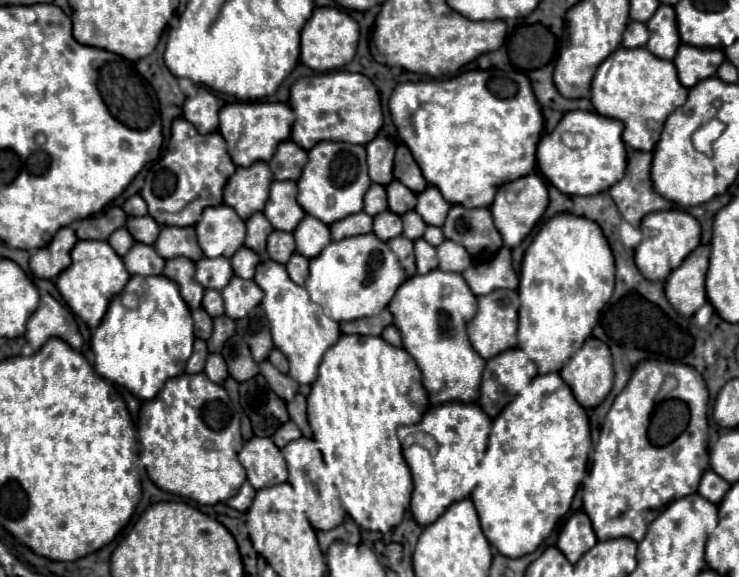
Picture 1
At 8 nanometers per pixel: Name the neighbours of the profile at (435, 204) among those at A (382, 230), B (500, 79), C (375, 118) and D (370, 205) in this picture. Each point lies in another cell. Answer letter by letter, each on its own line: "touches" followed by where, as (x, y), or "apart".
A: apart
B: touches (441, 193)
C: apart
D: apart

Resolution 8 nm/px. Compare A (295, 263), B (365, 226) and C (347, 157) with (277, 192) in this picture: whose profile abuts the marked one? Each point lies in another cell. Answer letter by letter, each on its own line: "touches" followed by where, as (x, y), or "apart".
A: apart
B: apart
C: touches (297, 200)

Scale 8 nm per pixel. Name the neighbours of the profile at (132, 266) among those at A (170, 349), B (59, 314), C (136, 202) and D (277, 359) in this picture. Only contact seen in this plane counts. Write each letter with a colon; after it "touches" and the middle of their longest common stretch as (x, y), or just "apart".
A: touches (146, 275)
B: apart
C: apart
D: apart

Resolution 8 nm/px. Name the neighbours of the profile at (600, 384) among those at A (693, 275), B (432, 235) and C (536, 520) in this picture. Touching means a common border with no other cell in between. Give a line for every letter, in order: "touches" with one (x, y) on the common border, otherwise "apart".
A: apart
B: apart
C: touches (572, 391)

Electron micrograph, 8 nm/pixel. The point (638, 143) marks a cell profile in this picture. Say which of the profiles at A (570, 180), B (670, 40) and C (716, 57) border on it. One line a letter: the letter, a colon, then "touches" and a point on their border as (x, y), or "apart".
A: touches (617, 121)
B: touches (656, 55)
C: touches (678, 77)

